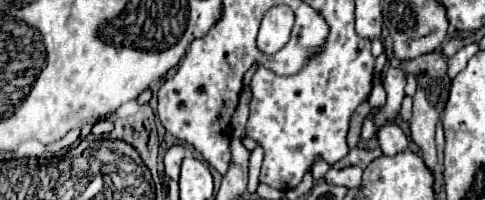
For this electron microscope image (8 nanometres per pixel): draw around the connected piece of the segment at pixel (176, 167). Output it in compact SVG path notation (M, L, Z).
M181 144L177 146L171 146L167 152L165 152L165 172L171 180L179 180L179 170L181 170L181 160L185 156L185 150Z

